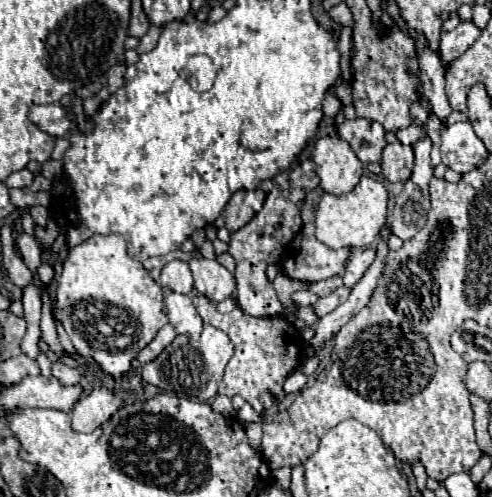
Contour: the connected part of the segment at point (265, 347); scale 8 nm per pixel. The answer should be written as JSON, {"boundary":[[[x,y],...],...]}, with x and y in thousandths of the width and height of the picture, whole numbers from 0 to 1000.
{"boundary":[[[396,592],[392,612],[417,652],[429,652],[429,656],[453,664],[478,692],[478,712],[465,724],[465,732],[457,740],[457,757],[445,773],[445,793],[457,793],[465,801],[486,793],[526,833],[535,825],[559,817],[563,809],[579,805],[583,793],[575,785],[575,769],[612,732],[608,696],[616,692],[616,684],[612,684],[612,672],[600,664],[600,656],[596,656],[596,672],[591,672],[591,652],[575,636],[518,640],[518,636],[498,632],[486,616],[478,616],[474,628],[465,628],[465,632],[445,632],[437,624],[437,616],[413,592]]]}

